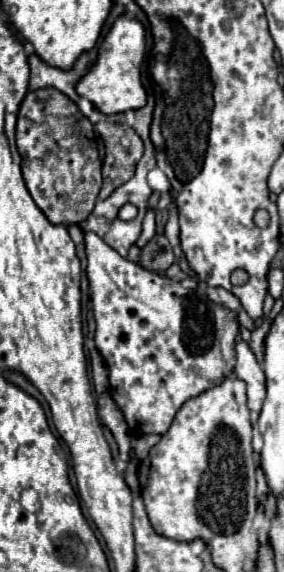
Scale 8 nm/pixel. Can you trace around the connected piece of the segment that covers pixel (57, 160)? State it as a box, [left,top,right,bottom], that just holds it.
[16,87,102,225]

